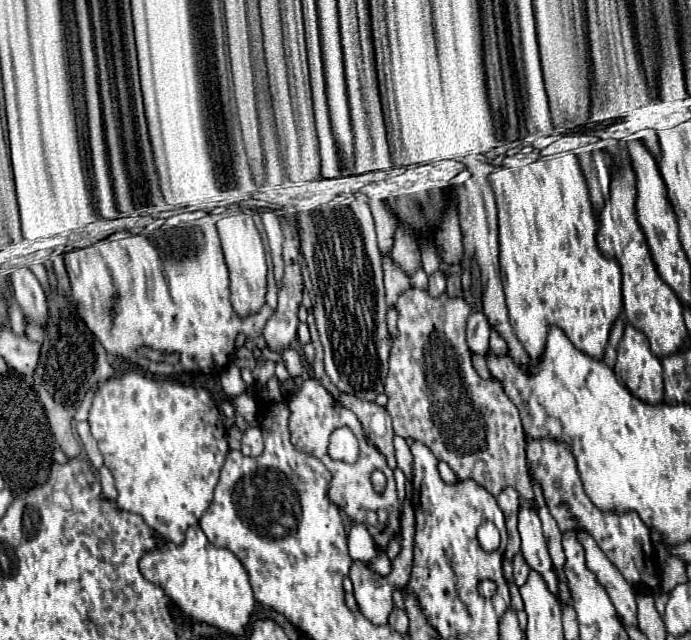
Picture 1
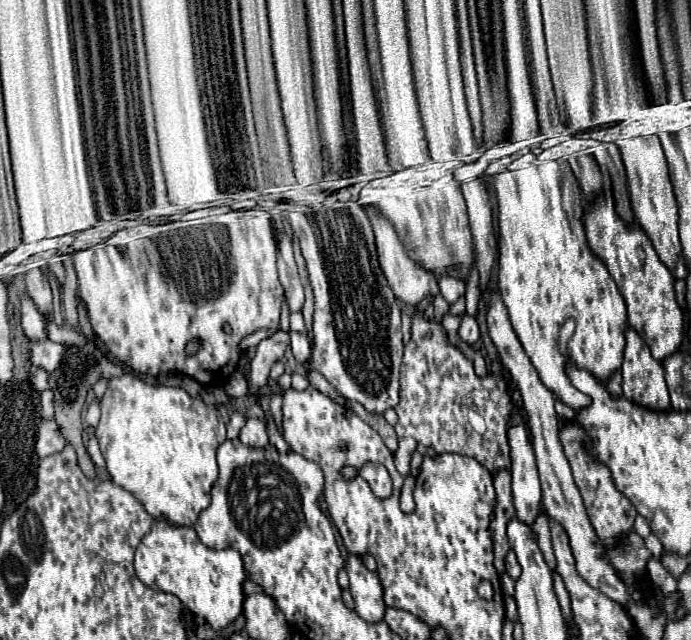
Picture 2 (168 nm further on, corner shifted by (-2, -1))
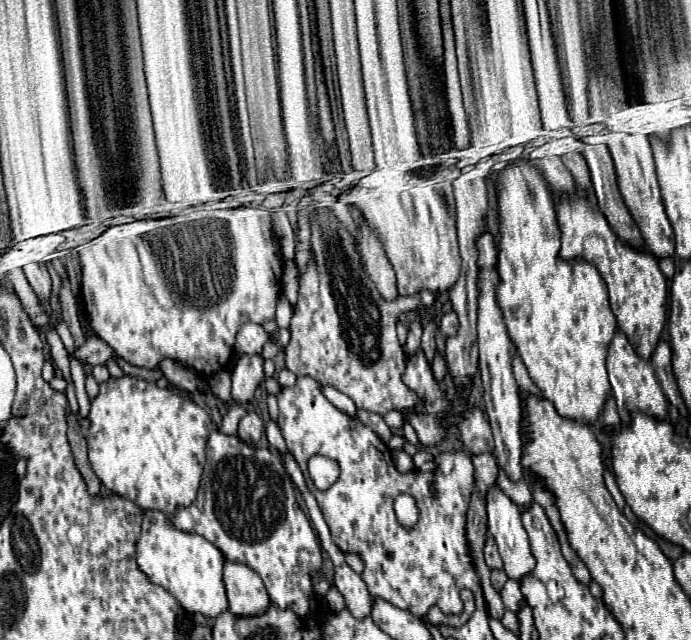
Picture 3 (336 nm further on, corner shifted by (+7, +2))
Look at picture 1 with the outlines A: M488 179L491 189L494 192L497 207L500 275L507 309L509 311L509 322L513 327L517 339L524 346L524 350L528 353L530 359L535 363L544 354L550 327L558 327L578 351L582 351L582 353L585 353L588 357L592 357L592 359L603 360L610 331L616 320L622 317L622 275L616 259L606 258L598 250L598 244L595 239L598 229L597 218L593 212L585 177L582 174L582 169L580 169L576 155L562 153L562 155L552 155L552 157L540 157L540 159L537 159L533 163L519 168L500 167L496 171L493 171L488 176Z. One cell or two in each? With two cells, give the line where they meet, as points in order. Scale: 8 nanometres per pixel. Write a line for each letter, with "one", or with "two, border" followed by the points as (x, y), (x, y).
A: one

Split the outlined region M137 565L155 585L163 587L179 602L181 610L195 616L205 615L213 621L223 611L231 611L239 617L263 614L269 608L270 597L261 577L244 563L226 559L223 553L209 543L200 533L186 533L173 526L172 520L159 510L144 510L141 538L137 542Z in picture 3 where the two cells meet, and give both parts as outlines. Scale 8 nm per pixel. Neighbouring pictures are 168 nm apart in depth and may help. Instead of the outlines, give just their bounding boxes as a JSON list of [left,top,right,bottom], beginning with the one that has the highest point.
[[137,510,228,621],[222,559,270,617]]

